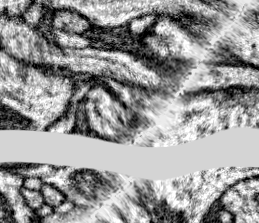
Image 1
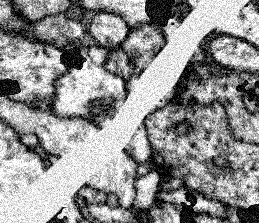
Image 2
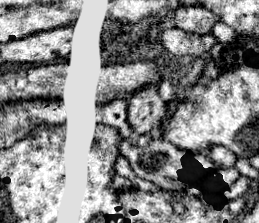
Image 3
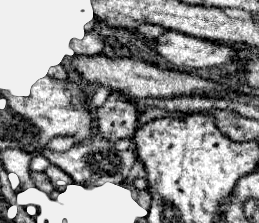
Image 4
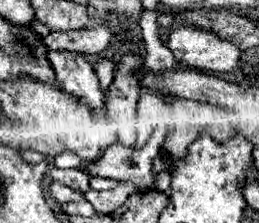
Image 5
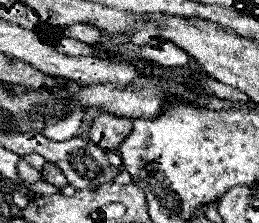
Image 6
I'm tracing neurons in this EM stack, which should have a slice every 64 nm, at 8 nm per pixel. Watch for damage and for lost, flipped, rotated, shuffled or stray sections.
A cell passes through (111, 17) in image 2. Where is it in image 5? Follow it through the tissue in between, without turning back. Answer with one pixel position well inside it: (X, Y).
(89, 42)

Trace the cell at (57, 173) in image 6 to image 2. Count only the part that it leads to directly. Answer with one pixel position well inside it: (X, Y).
(91, 196)

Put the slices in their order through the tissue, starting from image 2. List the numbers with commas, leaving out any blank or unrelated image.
2, 5, 3, 4, 1, 6

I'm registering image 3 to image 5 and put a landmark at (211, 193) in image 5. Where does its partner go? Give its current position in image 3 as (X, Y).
(39, 195)

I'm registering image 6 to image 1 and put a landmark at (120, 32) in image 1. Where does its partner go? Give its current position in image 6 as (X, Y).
(129, 39)

